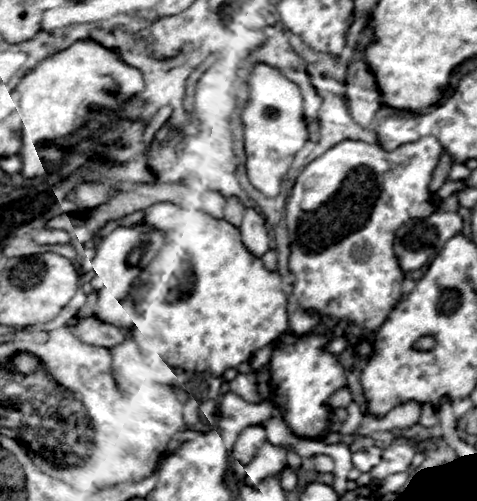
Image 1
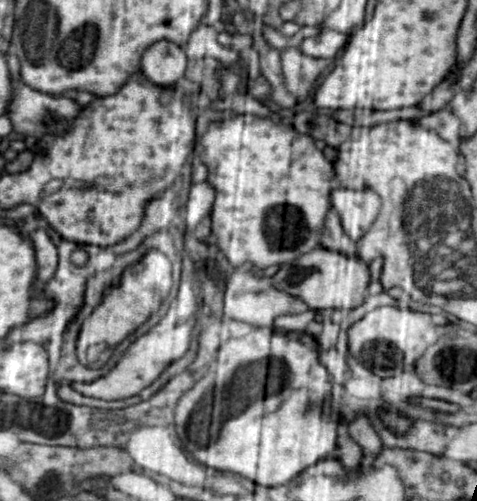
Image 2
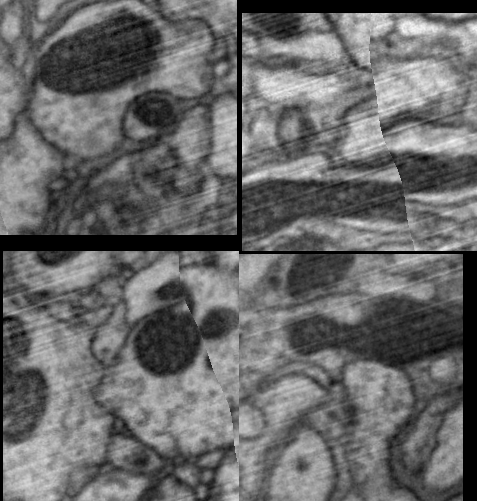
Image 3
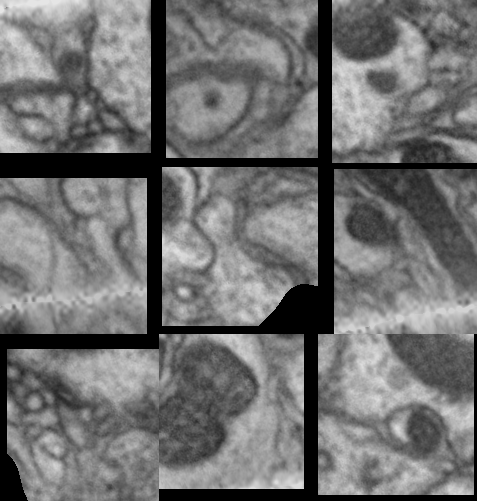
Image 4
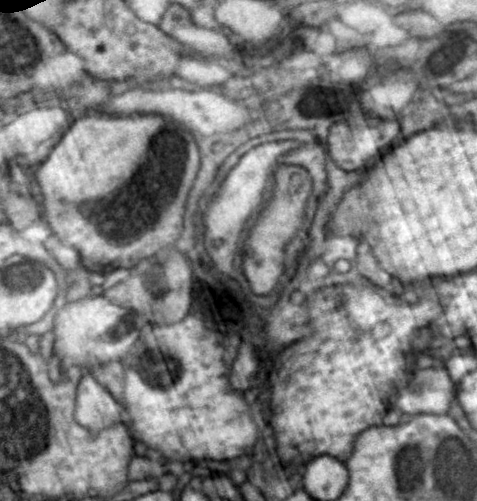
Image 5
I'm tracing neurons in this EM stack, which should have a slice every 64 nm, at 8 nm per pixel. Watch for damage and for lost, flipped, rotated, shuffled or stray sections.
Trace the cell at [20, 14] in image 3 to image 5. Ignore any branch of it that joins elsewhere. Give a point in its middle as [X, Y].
[243, 375]

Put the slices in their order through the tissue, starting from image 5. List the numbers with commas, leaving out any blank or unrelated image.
5, 2, 1, 4, 3

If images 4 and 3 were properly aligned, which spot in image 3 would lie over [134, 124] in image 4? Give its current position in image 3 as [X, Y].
[227, 442]

